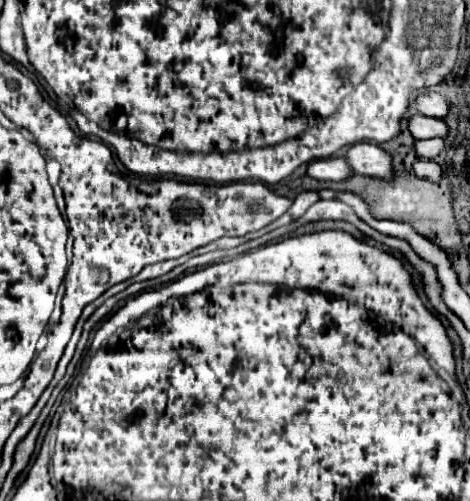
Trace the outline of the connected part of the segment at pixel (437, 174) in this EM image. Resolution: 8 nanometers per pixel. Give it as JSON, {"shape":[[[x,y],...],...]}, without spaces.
{"shape":[[[419,160],[415,164],[415,172],[417,176],[431,180],[431,182],[439,182],[443,178],[443,166],[437,164],[435,160]]]}

